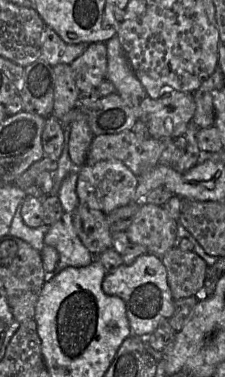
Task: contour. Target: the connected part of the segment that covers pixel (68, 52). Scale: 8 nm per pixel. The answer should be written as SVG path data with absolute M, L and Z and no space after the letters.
M50 27L42 32L41 58L50 66L57 64L71 64L83 54L88 44L67 44Z

